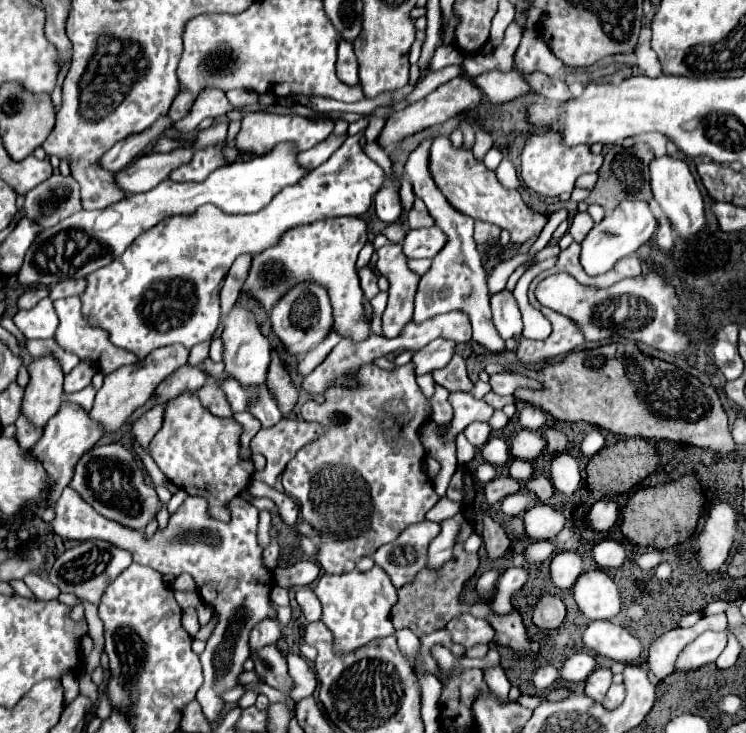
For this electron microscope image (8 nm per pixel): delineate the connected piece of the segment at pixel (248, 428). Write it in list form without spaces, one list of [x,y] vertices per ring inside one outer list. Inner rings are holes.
[[[237,413],[233,415],[241,425],[243,425],[243,435],[241,435],[241,455],[251,455],[249,449],[249,441],[253,439],[253,435],[261,429],[261,423],[251,415],[251,413]]]

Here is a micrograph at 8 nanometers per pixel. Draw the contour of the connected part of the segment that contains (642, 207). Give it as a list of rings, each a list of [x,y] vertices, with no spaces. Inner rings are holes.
[[[623,201],[619,203],[611,213],[605,215],[601,223],[597,223],[585,241],[581,243],[581,265],[587,271],[587,275],[601,275],[609,271],[619,259],[635,253],[643,243],[651,239],[651,235],[657,229],[657,219],[653,217],[647,201]]]

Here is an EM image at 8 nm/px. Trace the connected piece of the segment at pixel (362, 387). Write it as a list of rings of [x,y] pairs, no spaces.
[[[367,363],[355,369],[353,379],[353,387],[347,387],[347,383],[331,383],[321,405],[315,403],[301,407],[301,417],[321,425],[325,433],[301,447],[281,475],[285,493],[295,499],[303,521],[319,535],[315,561],[331,575],[353,571],[361,557],[371,557],[379,545],[395,541],[407,525],[423,521],[425,513],[439,501],[433,483],[425,473],[425,449],[419,439],[421,425],[431,419],[431,403],[421,393],[411,363],[395,367],[393,371]]]

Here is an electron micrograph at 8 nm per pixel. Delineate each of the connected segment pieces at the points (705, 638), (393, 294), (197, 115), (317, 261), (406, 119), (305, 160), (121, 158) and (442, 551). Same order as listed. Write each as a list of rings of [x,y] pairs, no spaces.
[[[706,631],[704,635],[699,635],[693,643],[687,645],[687,649],[681,653],[681,661],[677,657],[675,671],[685,673],[689,669],[697,669],[697,667],[715,663],[715,659],[721,655],[727,642],[728,637],[725,631]]]
[[[391,243],[379,247],[377,251],[377,271],[389,279],[389,301],[381,315],[385,337],[399,335],[405,323],[411,321],[413,315],[413,299],[415,285],[419,283],[419,275],[407,269],[407,257],[401,251],[401,245]]]
[[[207,89],[199,93],[199,99],[195,101],[191,113],[181,119],[179,123],[175,123],[175,129],[183,135],[189,135],[197,129],[197,125],[205,119],[205,117],[221,117],[231,109],[225,93],[215,91],[215,89]]]
[[[343,217],[343,219],[327,219],[323,223],[313,223],[311,227],[297,227],[295,231],[287,231],[283,239],[253,257],[253,265],[249,277],[243,285],[243,291],[249,291],[267,313],[283,293],[287,293],[299,281],[315,281],[327,287],[335,329],[343,337],[351,337],[355,341],[363,341],[369,335],[369,321],[363,319],[363,291],[359,287],[359,277],[355,269],[355,261],[359,251],[367,241],[367,223],[361,217]]]
[[[455,77],[455,79],[451,79],[451,81],[443,83],[443,85],[439,85],[439,87],[437,87],[433,93],[429,93],[425,99],[421,99],[421,101],[417,101],[417,103],[411,103],[411,105],[407,105],[405,109],[401,109],[401,111],[393,113],[391,117],[387,117],[385,127],[383,127],[381,135],[377,137],[377,143],[379,143],[381,147],[397,145],[397,143],[401,143],[403,139],[411,137],[411,135],[415,135],[415,133],[419,133],[419,131],[423,131],[423,129],[427,129],[427,127],[431,127],[431,125],[445,123],[447,119],[459,115],[459,113],[465,111],[467,107],[477,105],[477,103],[481,101],[481,95],[483,95],[483,93],[481,93],[471,81],[461,79],[461,77]]]
[[[329,137],[329,139],[325,139],[319,147],[315,147],[315,149],[311,149],[311,151],[305,151],[305,153],[299,153],[299,163],[301,165],[305,165],[303,169],[315,169],[315,167],[319,167],[327,157],[331,157],[331,153],[335,153],[335,149],[341,145],[343,141],[339,139],[339,137]]]
[[[161,117],[157,123],[153,123],[149,129],[129,135],[127,139],[119,141],[115,147],[111,147],[101,159],[99,165],[111,173],[121,171],[123,167],[127,167],[131,161],[135,161],[139,155],[143,155],[143,151],[147,151],[147,147],[151,147],[151,143],[155,143],[155,139],[159,135],[165,133],[165,129],[171,125],[171,121],[167,117]]]
[[[455,515],[441,523],[441,533],[431,541],[427,551],[427,569],[439,569],[453,555],[453,545],[457,543],[457,531],[463,523],[463,515]]]

